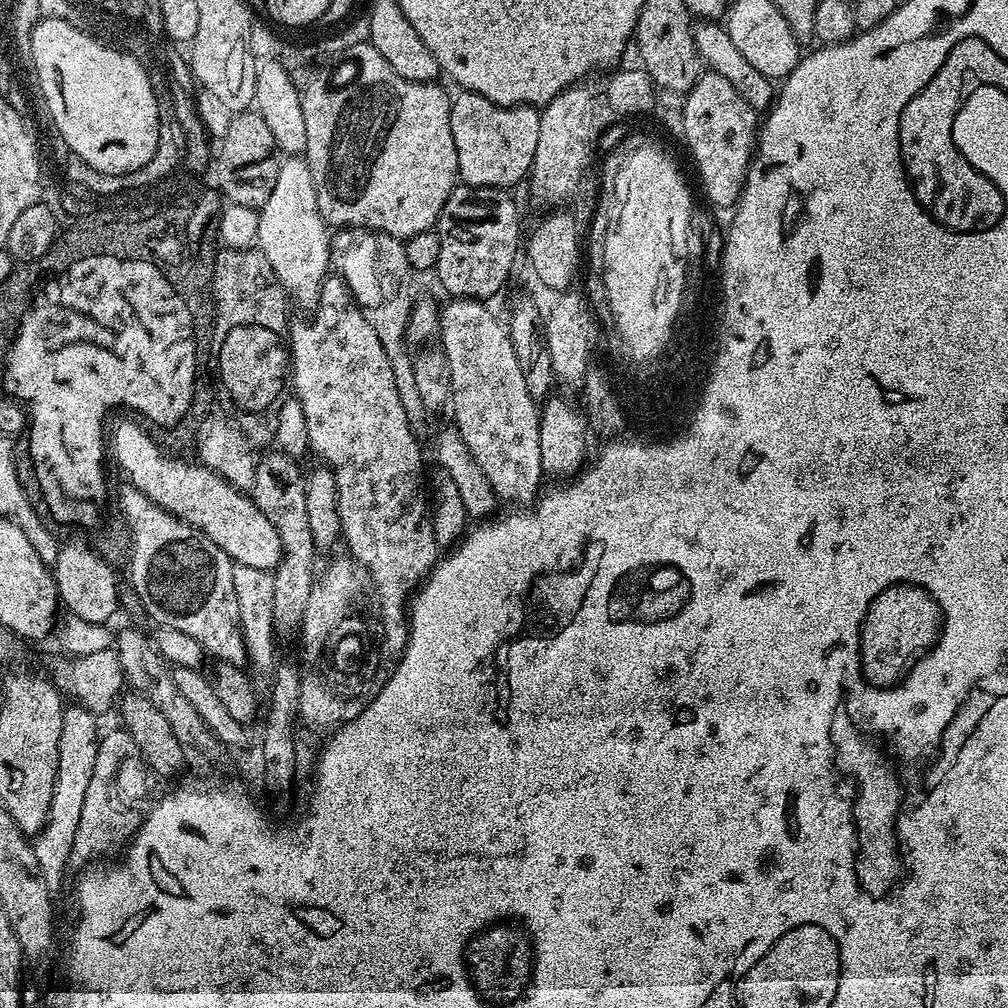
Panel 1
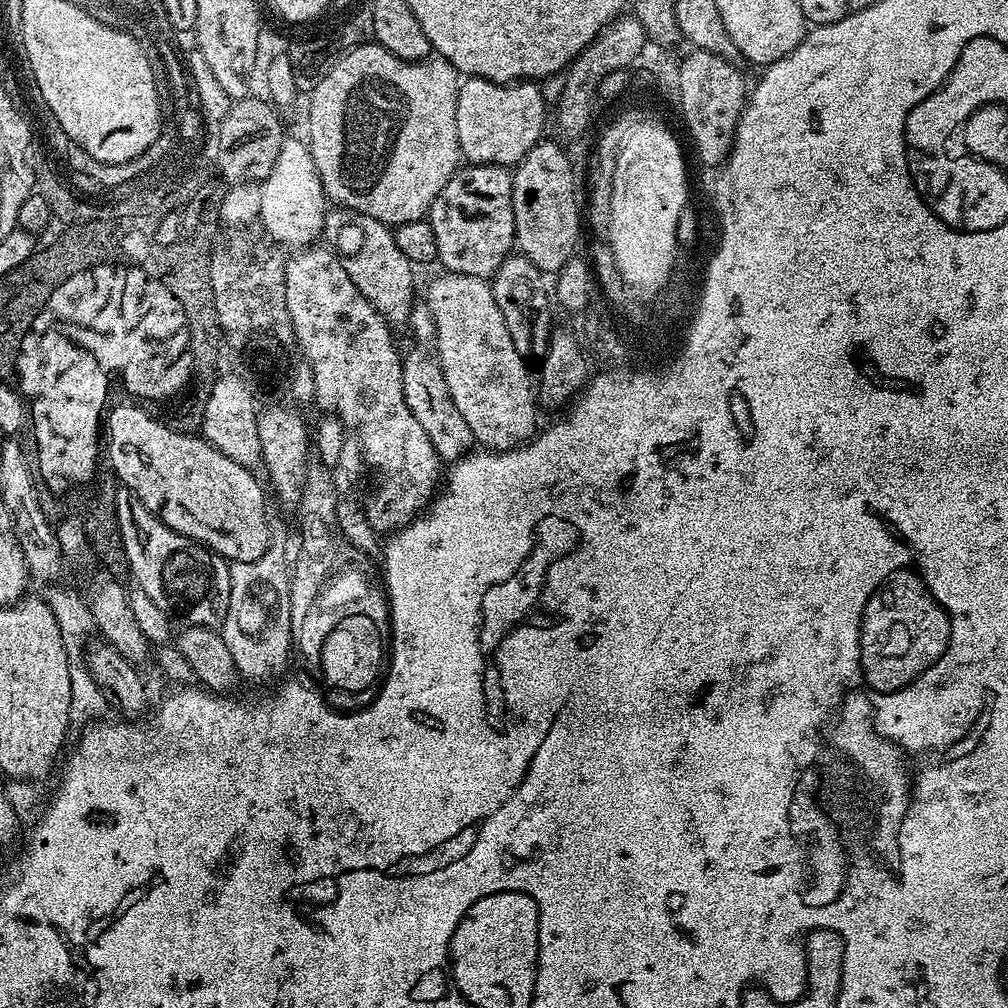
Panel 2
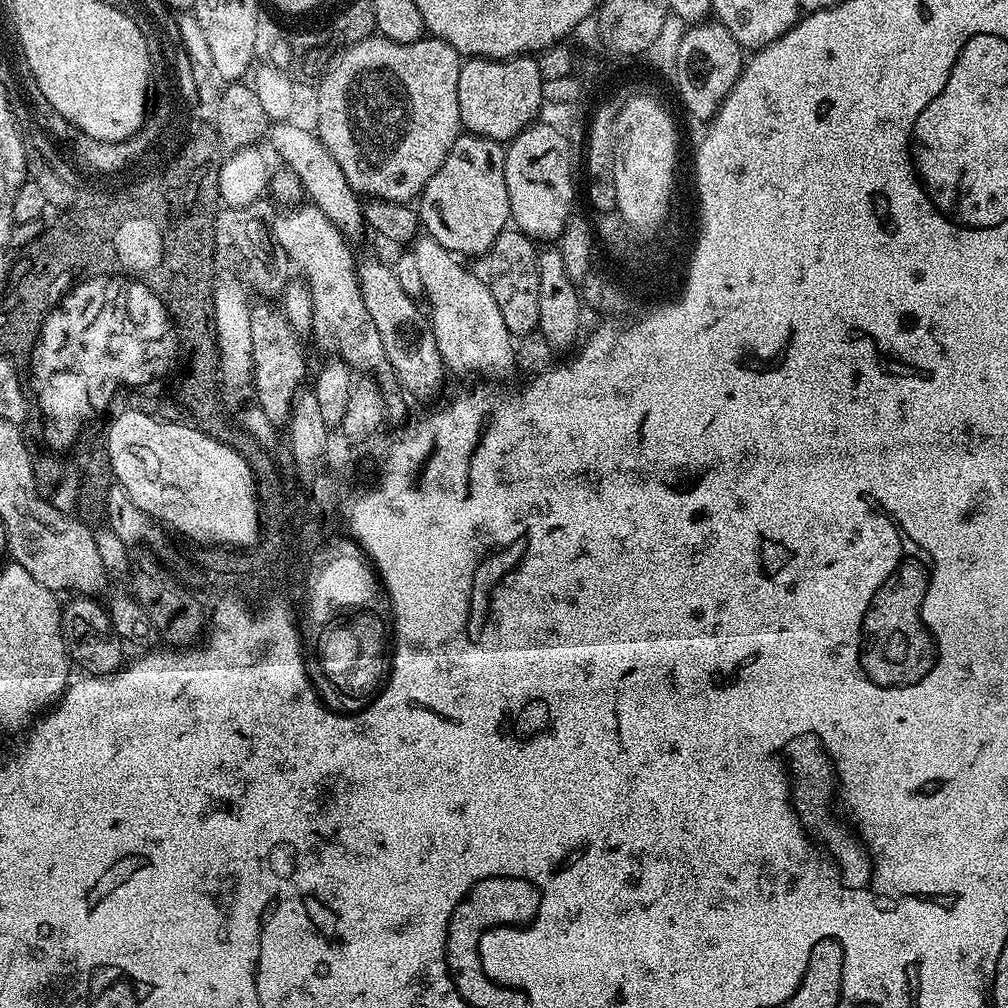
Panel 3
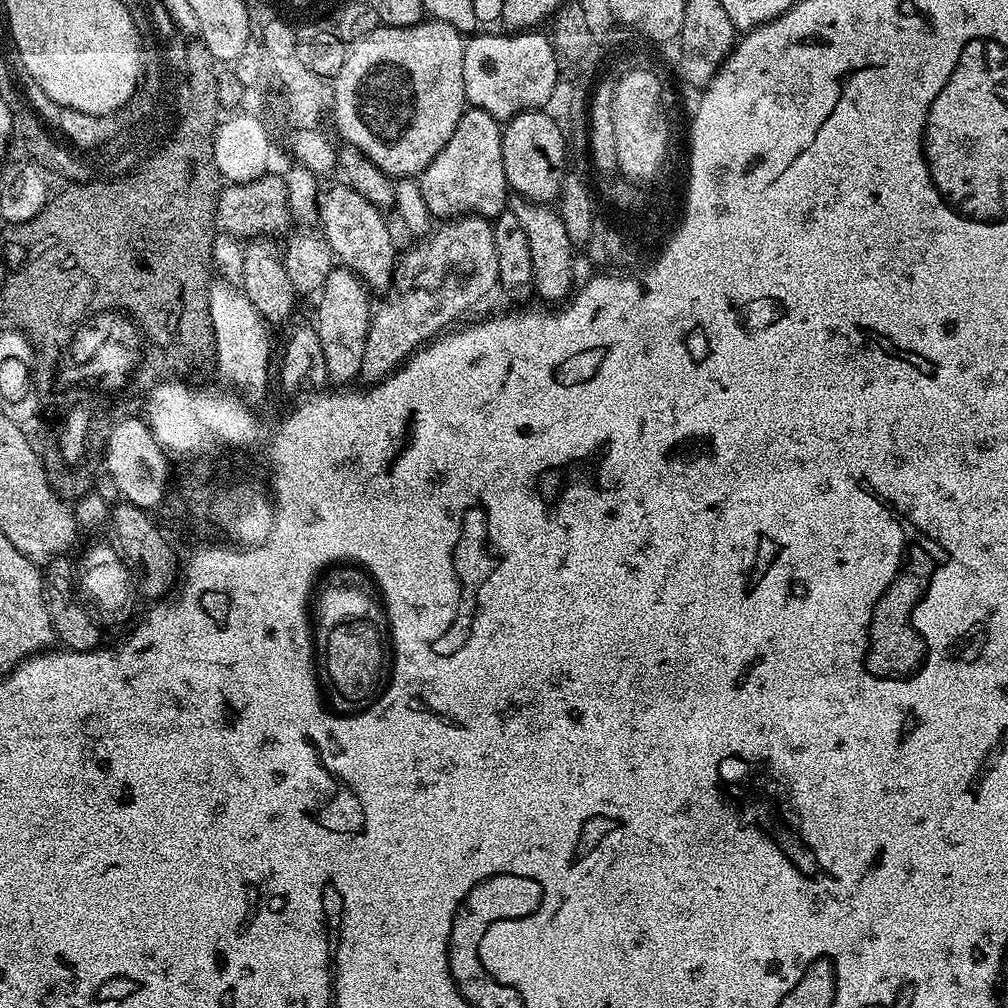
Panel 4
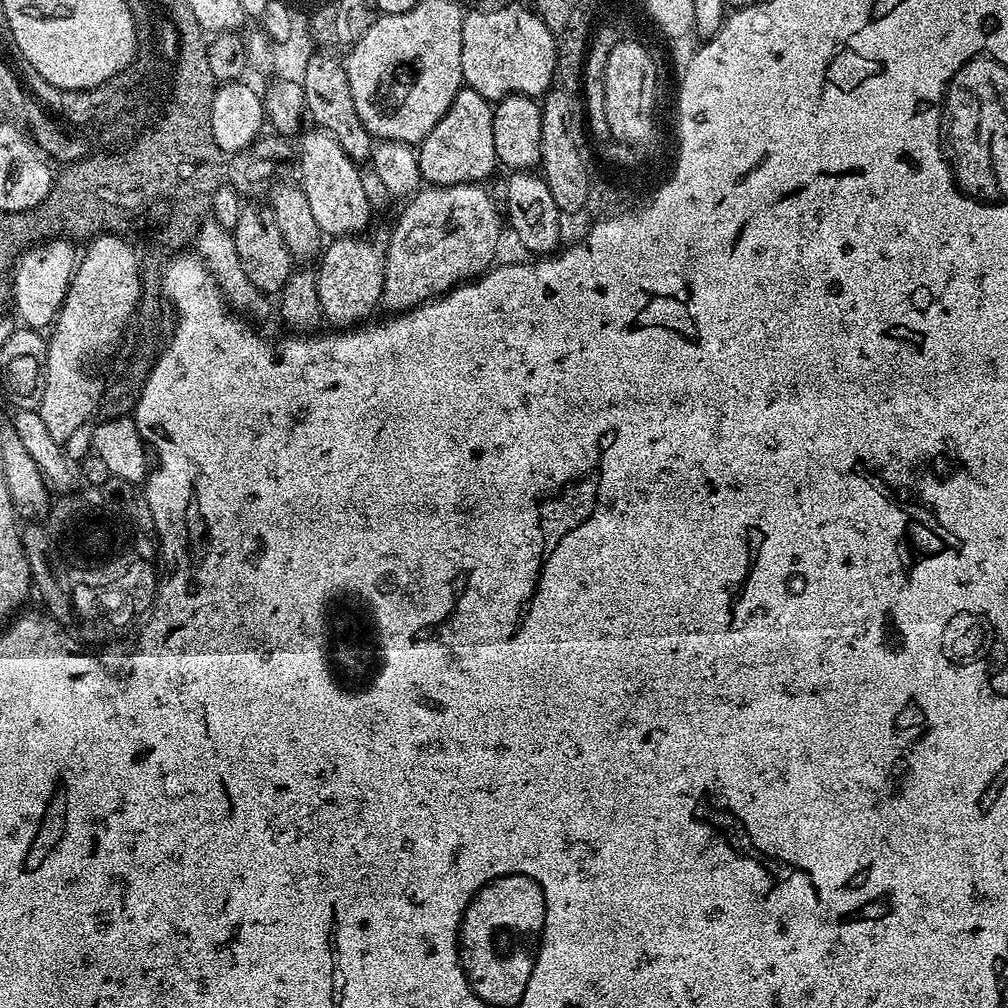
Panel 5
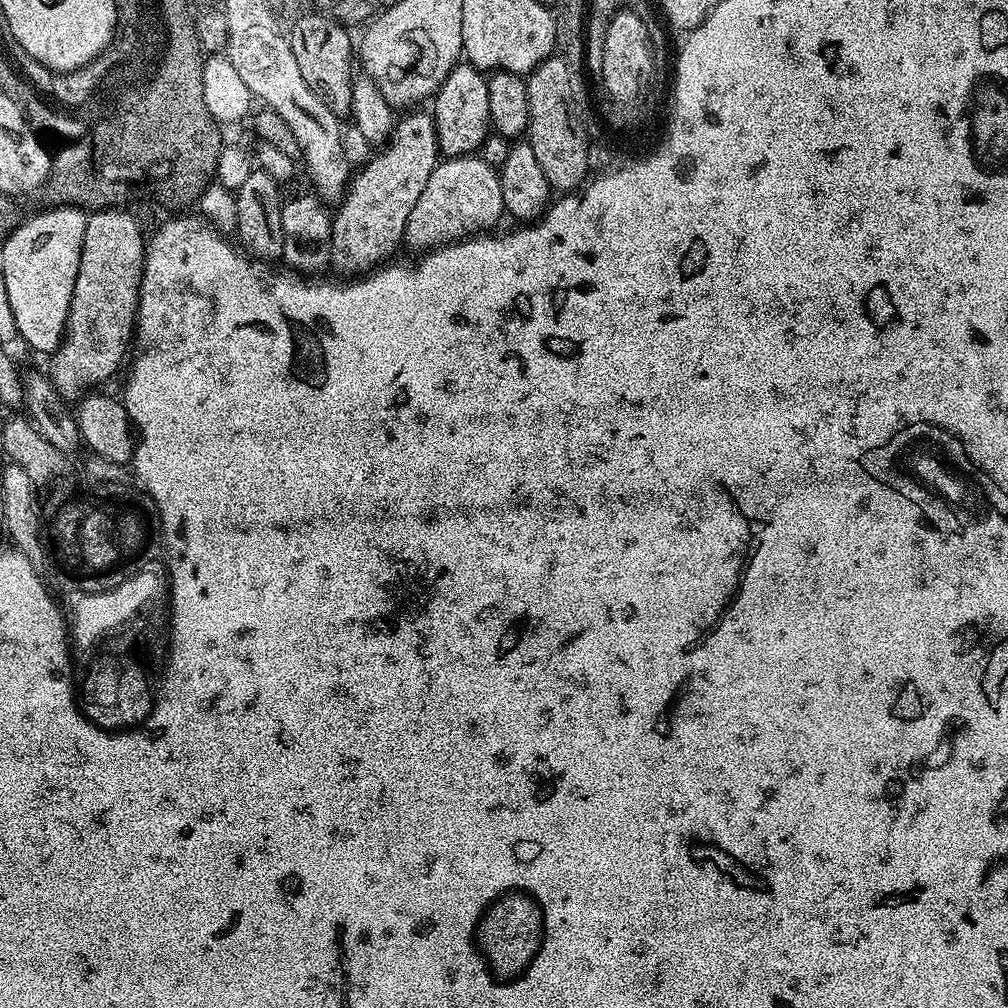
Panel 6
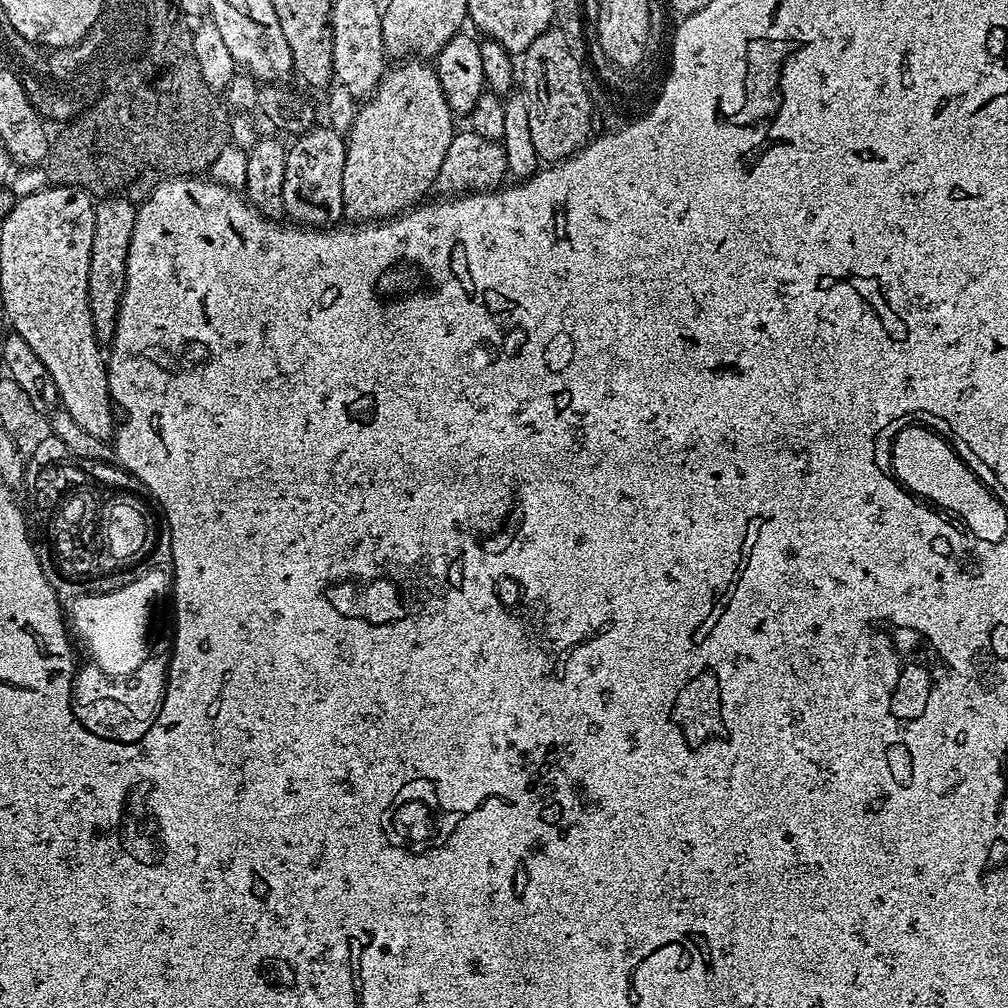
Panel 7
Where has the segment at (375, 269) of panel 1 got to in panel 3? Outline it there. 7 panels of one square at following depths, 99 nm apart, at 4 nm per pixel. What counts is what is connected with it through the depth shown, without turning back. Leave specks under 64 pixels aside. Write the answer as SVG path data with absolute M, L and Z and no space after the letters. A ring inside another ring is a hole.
M275 123L266 134L271 148L285 161L285 167L295 173L307 199L322 210L330 220L339 224L347 233L362 226L363 209L359 195L346 181L346 176L338 167L333 156L311 129L304 129L290 123Z

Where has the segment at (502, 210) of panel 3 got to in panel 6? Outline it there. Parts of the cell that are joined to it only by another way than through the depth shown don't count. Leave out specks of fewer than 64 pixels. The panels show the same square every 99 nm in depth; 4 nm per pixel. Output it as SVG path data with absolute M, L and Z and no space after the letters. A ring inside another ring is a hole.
M458 62L450 70L446 82L436 91L434 97L436 112L436 137L441 157L467 156L475 153L490 134L490 94L487 93L487 79L481 69L467 62Z

